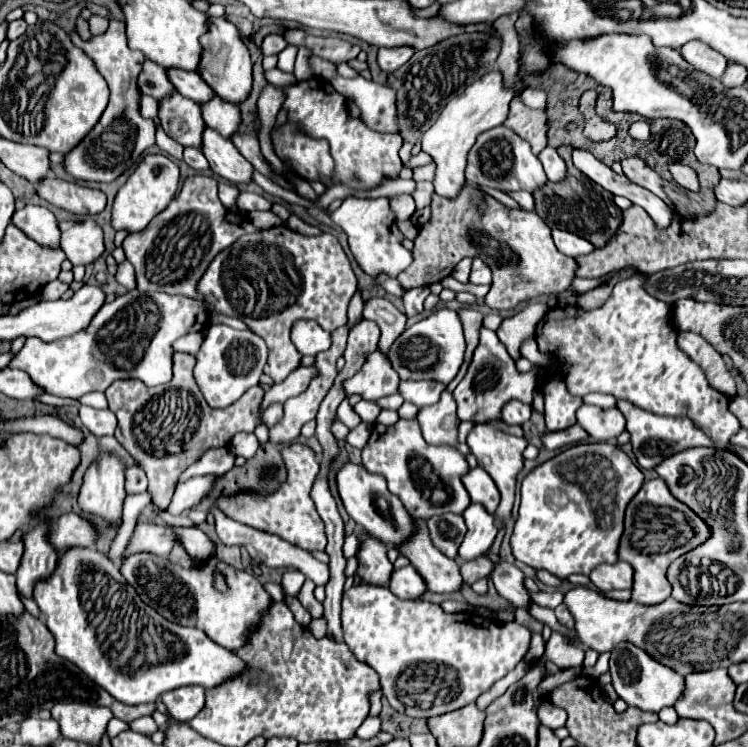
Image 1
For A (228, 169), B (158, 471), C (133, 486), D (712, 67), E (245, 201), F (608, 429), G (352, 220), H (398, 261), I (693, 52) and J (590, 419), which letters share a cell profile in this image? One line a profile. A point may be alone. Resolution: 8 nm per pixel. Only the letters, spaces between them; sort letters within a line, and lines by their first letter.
A
B
C
D I
E
F J
G H

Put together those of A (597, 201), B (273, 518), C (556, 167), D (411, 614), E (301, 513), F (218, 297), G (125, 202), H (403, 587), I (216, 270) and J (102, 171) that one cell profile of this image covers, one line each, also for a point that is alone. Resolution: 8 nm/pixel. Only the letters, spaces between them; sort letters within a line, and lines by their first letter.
A
B E
C
D
F I
G
H
J

